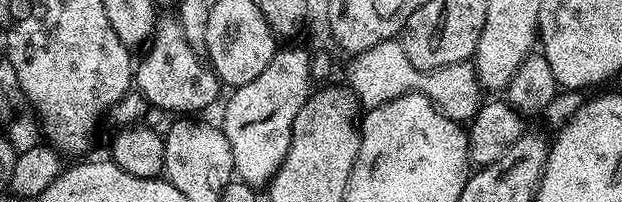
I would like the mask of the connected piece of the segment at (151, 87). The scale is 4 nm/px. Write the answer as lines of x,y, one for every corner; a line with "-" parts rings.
158,18
153,36
144,51
145,56
138,58
135,63
135,90
145,98
150,108
181,111
177,113
201,113
197,111
211,106
217,98
222,98
221,80
208,62
189,44
187,37
183,37
183,29
176,18

